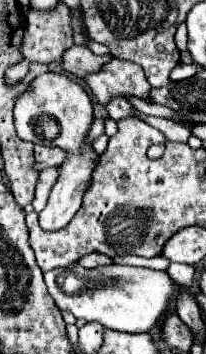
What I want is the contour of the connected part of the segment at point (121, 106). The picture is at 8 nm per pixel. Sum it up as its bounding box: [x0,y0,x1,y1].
[106,97,138,121]

